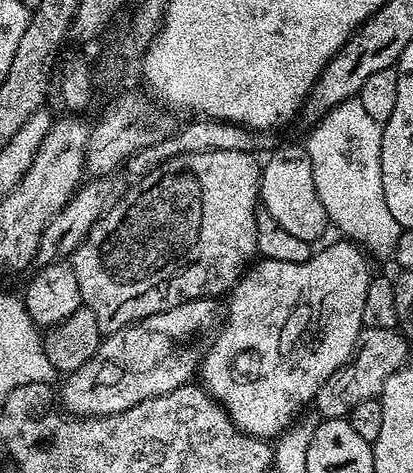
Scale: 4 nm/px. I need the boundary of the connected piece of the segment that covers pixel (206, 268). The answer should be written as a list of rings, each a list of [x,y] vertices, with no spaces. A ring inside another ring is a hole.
[[[206,150],[200,153],[187,153],[184,156],[172,157],[165,160],[164,166],[161,169],[152,170],[142,181],[138,182],[120,202],[113,204],[111,208],[105,211],[100,218],[94,221],[92,229],[83,237],[83,241],[77,247],[75,253],[70,257],[70,264],[74,275],[78,275],[78,287],[80,288],[80,300],[85,306],[88,306],[90,311],[94,311],[94,316],[98,321],[98,327],[100,328],[101,334],[107,335],[110,333],[119,333],[120,330],[126,328],[128,325],[135,325],[144,320],[145,317],[152,317],[155,313],[164,313],[168,309],[173,309],[179,305],[185,305],[188,301],[198,301],[201,299],[211,298],[212,293],[224,293],[227,294],[229,290],[235,286],[236,282],[240,280],[242,274],[245,272],[246,266],[257,256],[256,252],[256,214],[258,212],[258,190],[260,188],[260,174],[262,172],[261,166],[256,165],[256,161],[251,152],[244,152],[242,150]]]

